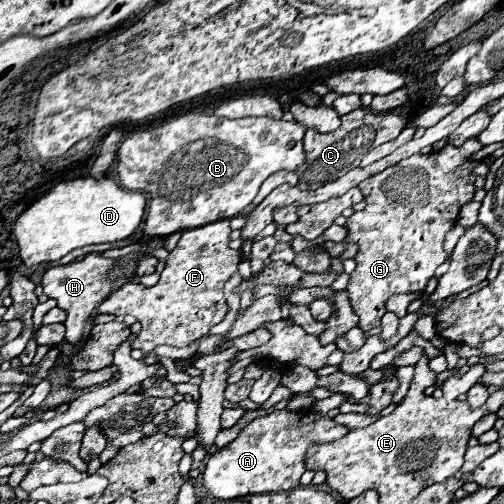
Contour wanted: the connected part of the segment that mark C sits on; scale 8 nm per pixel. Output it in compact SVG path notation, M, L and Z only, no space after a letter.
M359 108L353 110L345 116L341 116L341 126L335 132L329 134L321 134L321 132L313 132L307 130L305 132L305 152L307 152L307 160L303 164L303 168L297 172L299 174L299 188L301 190L313 190L319 188L331 180L341 178L343 174L347 174L351 168L357 168L359 162L363 160L363 156L377 148L379 144L385 144L389 140L395 140L401 130L405 128L405 118L393 114L393 112L371 112L369 108Z

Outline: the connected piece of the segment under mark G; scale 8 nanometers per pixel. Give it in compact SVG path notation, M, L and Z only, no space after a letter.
M471 138L459 148L447 144L437 154L413 154L359 184L361 192L365 194L367 206L347 218L349 234L345 242L355 242L359 246L359 254L355 256L357 268L351 272L347 294L353 312L359 316L359 328L363 328L365 332L381 324L381 318L385 314L385 302L391 294L423 292L427 282L433 278L437 266L449 258L449 254L443 250L445 234L455 226L461 206L469 202L475 194L475 176L471 174L471 170L479 162L467 162L467 158L479 148L481 144Z

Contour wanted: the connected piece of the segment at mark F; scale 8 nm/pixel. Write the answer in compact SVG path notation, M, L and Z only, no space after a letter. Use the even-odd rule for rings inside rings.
M217 220L193 230L185 230L175 250L171 250L165 262L165 270L161 272L161 278L155 286L145 288L137 282L127 282L125 286L115 290L95 310L95 314L135 316L143 328L131 348L139 348L145 354L159 344L183 348L189 342L209 334L209 330L219 324L229 312L223 296L223 286L237 272L237 266L243 258L241 250L229 248L229 236L229 220Z

